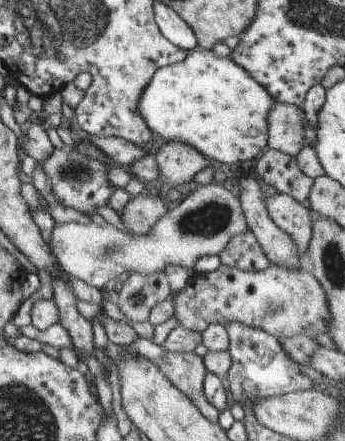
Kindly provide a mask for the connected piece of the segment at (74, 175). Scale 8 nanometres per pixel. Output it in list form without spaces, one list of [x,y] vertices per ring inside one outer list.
[[[64,145],[62,148],[53,148],[50,155],[37,164],[41,165],[42,173],[50,183],[50,191],[54,199],[62,207],[70,207],[84,215],[91,215],[95,208],[108,206],[108,199],[116,189],[107,176],[110,163],[104,159],[99,161],[82,154],[73,146]]]

